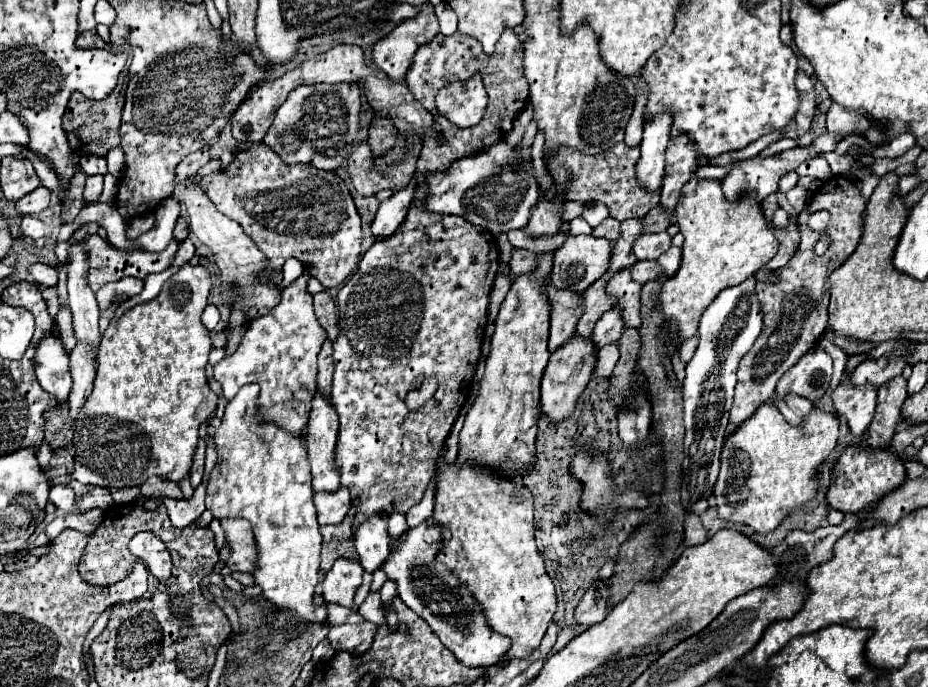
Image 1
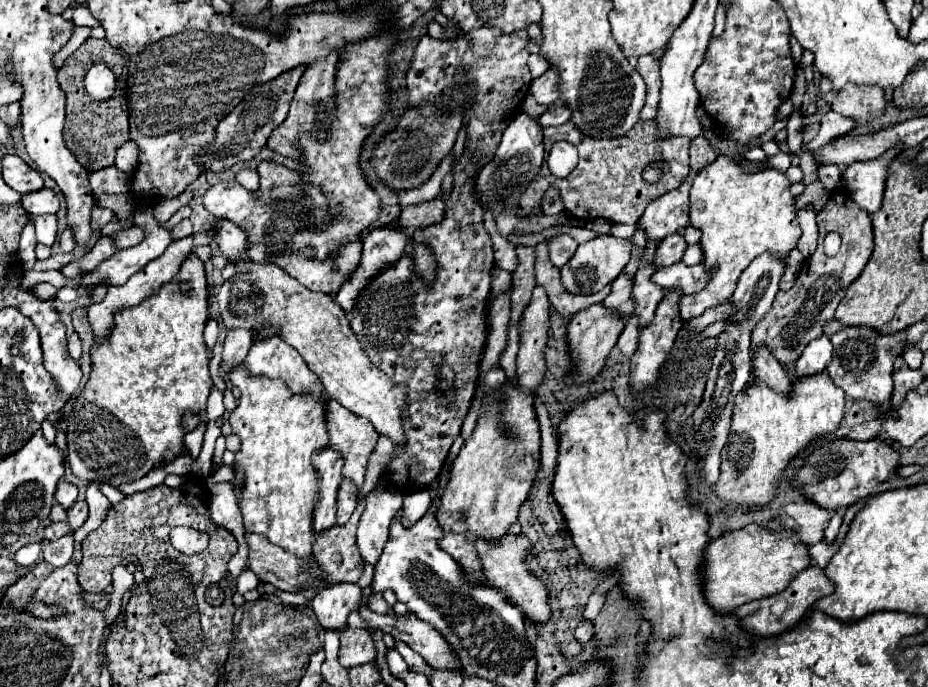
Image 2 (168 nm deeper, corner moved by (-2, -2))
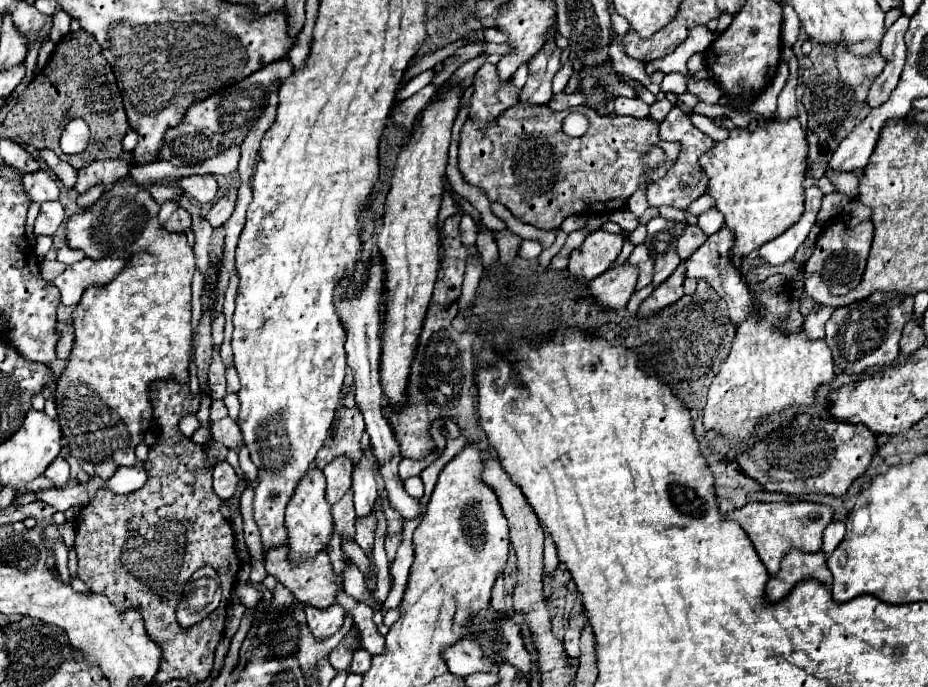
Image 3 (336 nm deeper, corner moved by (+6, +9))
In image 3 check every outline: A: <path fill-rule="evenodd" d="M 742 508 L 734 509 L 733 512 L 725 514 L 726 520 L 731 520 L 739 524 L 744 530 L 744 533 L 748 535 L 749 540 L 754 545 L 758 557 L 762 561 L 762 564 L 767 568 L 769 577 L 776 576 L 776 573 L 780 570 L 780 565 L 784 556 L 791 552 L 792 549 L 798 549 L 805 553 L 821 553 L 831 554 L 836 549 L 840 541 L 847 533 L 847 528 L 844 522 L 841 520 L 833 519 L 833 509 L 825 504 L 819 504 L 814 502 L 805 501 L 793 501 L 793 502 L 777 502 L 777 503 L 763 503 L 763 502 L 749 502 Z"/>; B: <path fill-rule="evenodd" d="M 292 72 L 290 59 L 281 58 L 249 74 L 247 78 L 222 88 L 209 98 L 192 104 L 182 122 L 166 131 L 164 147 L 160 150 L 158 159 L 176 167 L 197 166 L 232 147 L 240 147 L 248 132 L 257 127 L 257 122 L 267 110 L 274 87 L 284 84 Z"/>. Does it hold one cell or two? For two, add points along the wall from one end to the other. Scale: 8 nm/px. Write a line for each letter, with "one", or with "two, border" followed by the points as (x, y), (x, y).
A: two, border (833, 520), (822, 530), (821, 550)
B: one

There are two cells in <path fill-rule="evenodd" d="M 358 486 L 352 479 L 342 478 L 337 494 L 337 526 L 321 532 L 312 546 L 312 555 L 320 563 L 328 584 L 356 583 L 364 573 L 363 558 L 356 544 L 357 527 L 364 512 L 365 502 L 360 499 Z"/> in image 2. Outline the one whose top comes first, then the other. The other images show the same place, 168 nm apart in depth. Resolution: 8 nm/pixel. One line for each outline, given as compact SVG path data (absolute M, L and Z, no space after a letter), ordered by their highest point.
M342 478L337 494L337 526L346 524L356 510L357 502L361 500L358 490L352 479Z
M360 500L357 502L356 510L346 524L329 528L329 530L321 532L320 536L315 538L312 546L312 555L320 563L328 584L356 583L361 578L362 573L364 573L363 558L360 556L356 544L357 527L364 512L364 507L365 502Z

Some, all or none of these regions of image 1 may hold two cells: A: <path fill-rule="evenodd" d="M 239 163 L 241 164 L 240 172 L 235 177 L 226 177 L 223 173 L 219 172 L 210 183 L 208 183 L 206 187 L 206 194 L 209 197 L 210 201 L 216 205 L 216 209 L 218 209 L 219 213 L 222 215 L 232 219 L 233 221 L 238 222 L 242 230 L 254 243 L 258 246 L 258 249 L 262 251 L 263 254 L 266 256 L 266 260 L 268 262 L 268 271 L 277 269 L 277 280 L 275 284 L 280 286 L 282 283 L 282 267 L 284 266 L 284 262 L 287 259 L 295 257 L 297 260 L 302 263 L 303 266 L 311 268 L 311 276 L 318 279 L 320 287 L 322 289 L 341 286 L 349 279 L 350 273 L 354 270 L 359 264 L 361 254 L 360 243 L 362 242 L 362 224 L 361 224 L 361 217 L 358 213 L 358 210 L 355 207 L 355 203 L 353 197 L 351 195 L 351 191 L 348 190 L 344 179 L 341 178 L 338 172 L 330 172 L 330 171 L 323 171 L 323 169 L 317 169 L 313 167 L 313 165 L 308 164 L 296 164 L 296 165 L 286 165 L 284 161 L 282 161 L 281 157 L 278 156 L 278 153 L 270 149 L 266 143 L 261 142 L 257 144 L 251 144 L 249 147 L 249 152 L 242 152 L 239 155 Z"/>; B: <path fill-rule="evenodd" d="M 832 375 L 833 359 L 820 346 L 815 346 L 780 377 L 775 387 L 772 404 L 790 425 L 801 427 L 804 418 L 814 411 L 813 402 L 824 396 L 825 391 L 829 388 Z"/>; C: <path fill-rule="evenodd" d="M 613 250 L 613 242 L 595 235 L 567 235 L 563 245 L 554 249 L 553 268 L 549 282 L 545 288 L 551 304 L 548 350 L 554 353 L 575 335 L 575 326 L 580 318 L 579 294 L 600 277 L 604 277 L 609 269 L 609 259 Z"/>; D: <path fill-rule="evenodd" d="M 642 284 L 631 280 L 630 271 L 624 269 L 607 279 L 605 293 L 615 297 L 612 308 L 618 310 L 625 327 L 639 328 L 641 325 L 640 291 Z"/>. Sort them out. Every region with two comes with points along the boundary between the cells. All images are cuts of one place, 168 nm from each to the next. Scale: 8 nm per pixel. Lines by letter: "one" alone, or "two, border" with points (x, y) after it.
A: one
B: two, border (773, 401), (781, 399), (788, 394), (798, 394), (812, 402)
C: two, border (550, 281), (556, 288), (569, 289), (579, 293)
D: one

